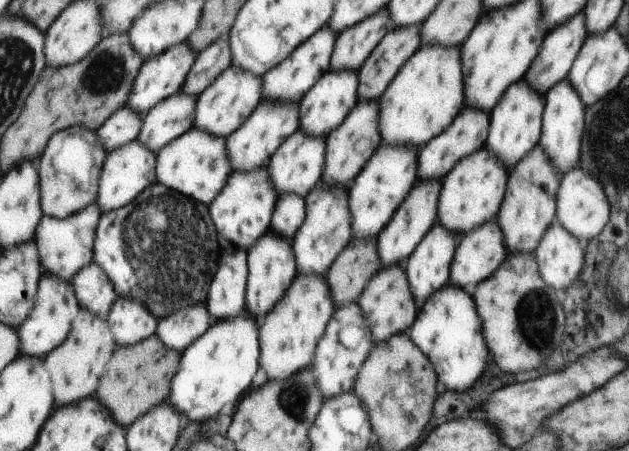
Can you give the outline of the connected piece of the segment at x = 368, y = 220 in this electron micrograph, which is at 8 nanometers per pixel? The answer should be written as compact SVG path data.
M379 146L377 152L367 160L359 174L347 186L351 196L347 196L347 206L351 216L351 235L353 238L371 238L381 232L391 214L403 202L415 180L415 148Z

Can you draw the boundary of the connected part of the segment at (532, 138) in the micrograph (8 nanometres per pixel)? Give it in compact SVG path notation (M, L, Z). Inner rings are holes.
M525 78L518 81L515 88L511 88L511 92L503 94L501 104L497 104L499 108L495 108L495 112L489 112L491 116L491 132L487 134L487 152L491 152L491 156L495 156L505 169L509 171L519 160L522 160L527 152L530 152L539 138L539 122L541 122L541 100L539 100L539 92L535 92Z

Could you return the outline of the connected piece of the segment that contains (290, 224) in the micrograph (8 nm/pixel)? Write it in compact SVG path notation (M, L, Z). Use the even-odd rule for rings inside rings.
M283 194L278 197L270 220L269 230L285 240L291 240L304 218L304 198L297 194Z

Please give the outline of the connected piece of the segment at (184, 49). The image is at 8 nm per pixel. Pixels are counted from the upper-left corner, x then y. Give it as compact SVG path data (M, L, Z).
M183 42L177 44L177 46L171 46L167 52L155 56L155 58L145 61L142 70L139 71L138 79L134 82L133 92L129 97L129 106L135 112L146 115L157 104L180 92L197 60L198 54L199 52L195 52L195 48L191 48L189 42Z

